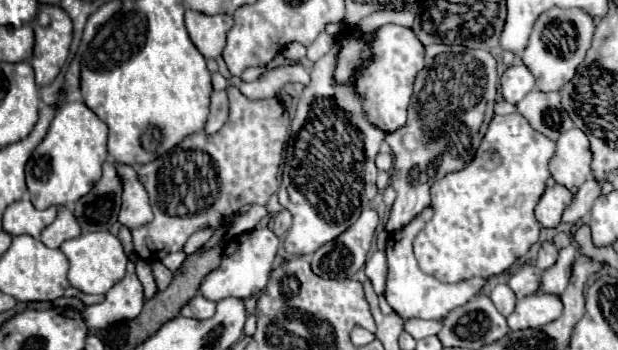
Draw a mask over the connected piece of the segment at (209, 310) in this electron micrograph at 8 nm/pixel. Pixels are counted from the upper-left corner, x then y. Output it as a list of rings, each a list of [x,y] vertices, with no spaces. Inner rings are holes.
[[[197,294],[189,304],[185,304],[181,308],[181,314],[187,316],[187,318],[197,318],[197,320],[203,320],[203,318],[209,318],[215,314],[215,302],[203,298],[201,294]]]

